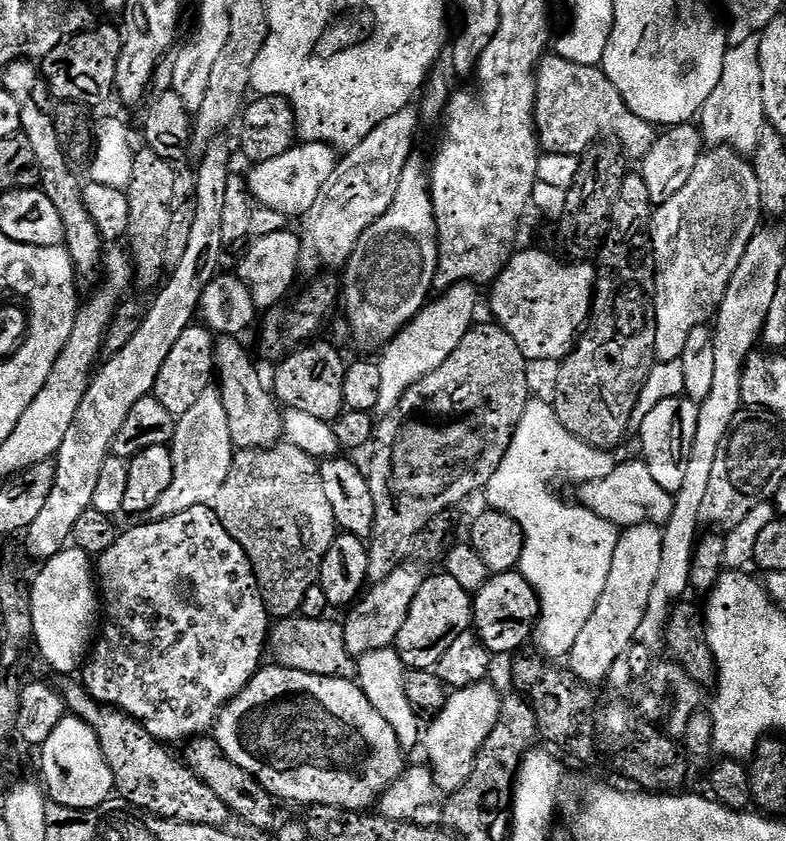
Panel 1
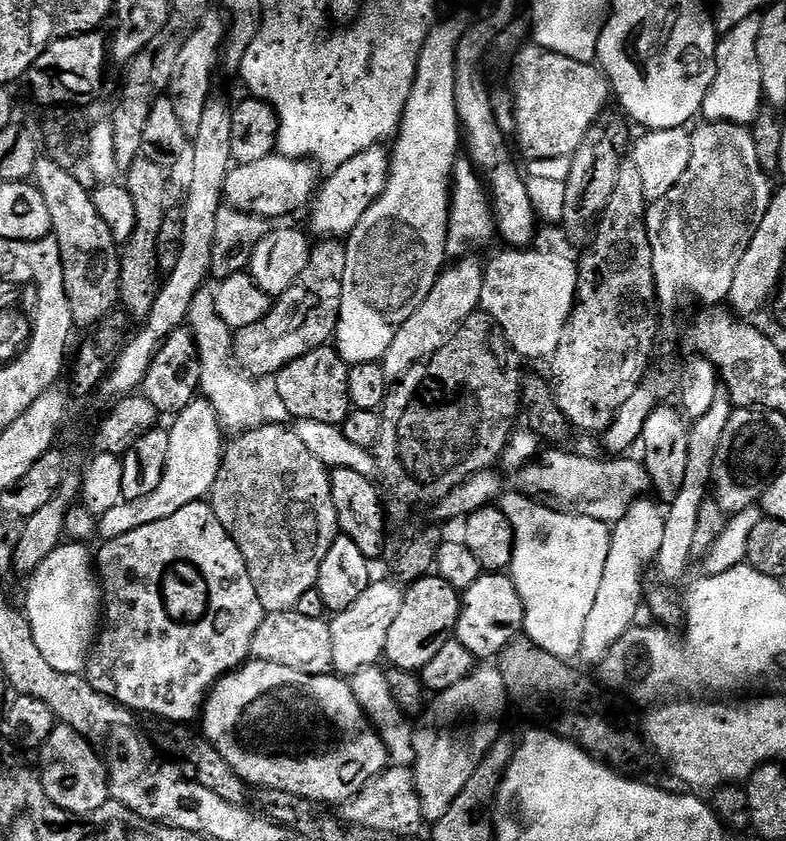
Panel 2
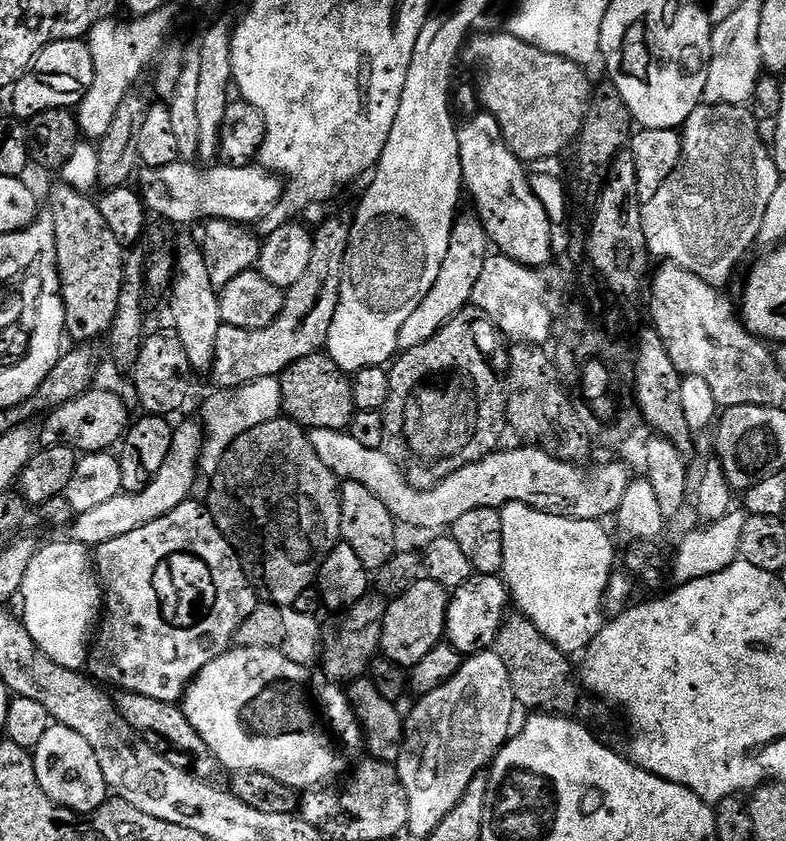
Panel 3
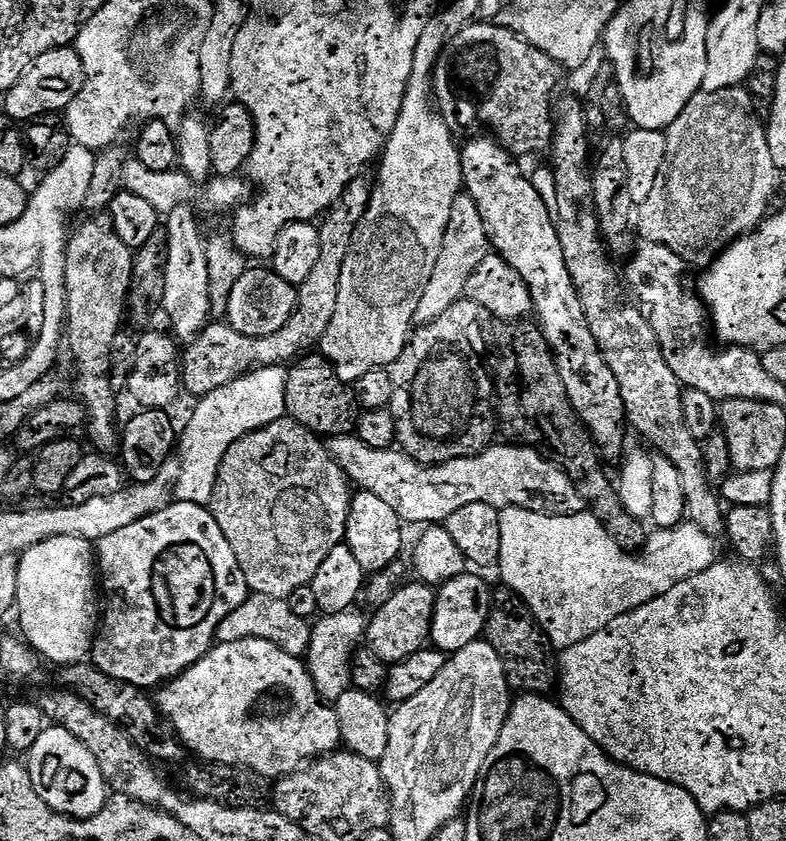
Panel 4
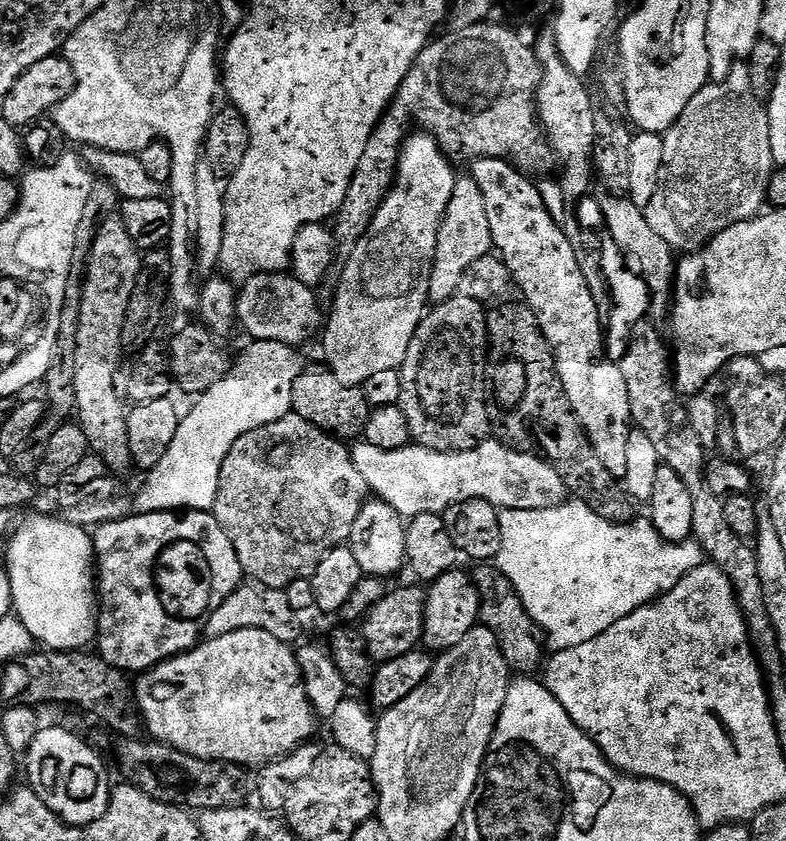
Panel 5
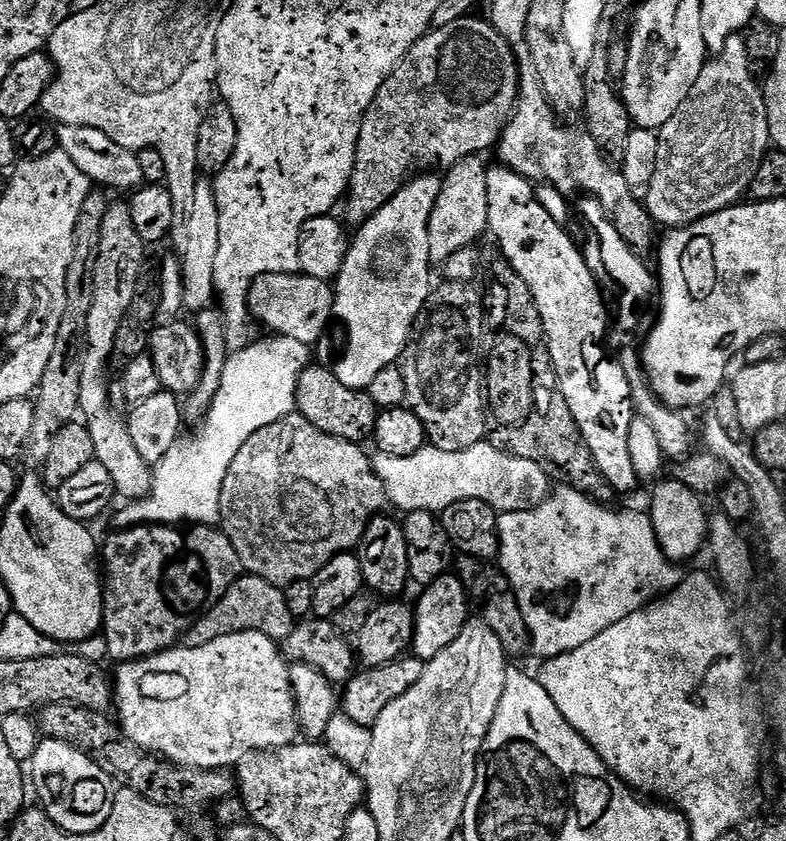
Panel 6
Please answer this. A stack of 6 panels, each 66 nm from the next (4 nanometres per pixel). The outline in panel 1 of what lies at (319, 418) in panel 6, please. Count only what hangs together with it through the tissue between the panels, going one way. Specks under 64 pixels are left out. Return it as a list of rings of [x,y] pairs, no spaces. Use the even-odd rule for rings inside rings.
[[[320,338],[289,351],[284,358],[276,368],[276,377],[270,380],[275,399],[284,408],[303,410],[314,418],[329,422],[337,420],[346,411],[342,394],[346,360],[340,357],[339,350],[334,345],[327,344],[324,338]]]

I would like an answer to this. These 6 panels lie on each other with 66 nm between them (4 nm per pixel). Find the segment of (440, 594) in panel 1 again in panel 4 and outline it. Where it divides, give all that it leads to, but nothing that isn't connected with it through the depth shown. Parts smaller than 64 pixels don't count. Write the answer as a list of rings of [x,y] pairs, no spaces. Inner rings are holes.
[[[405,583],[386,602],[386,606],[375,609],[368,620],[366,647],[387,666],[400,664],[410,654],[419,652],[429,643],[432,634],[432,619],[436,605],[437,589],[431,584]],[[412,583],[412,584],[411,584]]]

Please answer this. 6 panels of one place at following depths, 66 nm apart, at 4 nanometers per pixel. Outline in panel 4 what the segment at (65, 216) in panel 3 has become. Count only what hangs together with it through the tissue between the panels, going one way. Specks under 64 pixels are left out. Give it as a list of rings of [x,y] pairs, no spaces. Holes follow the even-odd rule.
[[[96,214],[73,231],[68,237],[68,248],[65,251],[65,288],[68,295],[66,319],[66,348],[72,351],[76,359],[74,363],[74,392],[84,406],[86,413],[86,433],[92,439],[97,453],[112,454],[120,447],[122,439],[121,429],[116,428],[116,400],[118,393],[111,388],[111,351],[114,338],[122,330],[126,320],[128,307],[128,291],[132,285],[133,249],[118,238],[112,225],[112,218],[107,214]]]

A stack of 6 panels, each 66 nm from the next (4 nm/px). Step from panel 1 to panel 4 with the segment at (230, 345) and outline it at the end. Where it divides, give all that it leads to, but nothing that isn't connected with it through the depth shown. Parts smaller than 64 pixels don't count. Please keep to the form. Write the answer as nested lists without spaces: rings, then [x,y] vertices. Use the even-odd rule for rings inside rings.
[[[181,206],[167,213],[168,254],[166,256],[166,298],[163,315],[172,323],[171,331],[177,341],[191,342],[210,323],[209,263],[206,233],[196,221],[196,212]]]

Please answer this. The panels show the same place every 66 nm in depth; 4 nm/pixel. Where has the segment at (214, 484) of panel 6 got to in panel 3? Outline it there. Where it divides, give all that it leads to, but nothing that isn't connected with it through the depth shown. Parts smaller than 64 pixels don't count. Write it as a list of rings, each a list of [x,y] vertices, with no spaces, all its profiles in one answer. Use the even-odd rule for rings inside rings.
[[[277,377],[256,379],[249,381],[240,389],[237,389],[231,396],[232,400],[228,400],[227,393],[218,392],[212,397],[202,408],[201,423],[205,429],[206,439],[201,448],[201,471],[208,476],[215,475],[218,466],[221,464],[221,458],[224,457],[228,448],[248,429],[253,429],[254,426],[265,424],[266,421],[277,419],[283,408],[281,406],[281,384]]]

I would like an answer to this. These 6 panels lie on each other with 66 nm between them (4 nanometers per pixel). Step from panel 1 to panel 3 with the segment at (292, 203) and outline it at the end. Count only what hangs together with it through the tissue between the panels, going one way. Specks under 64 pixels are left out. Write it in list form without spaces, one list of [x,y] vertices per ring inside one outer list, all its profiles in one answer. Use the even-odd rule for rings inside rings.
[[[177,162],[161,168],[144,168],[139,173],[139,187],[144,201],[157,217],[171,220],[177,226],[200,219],[231,220],[236,224],[252,226],[255,220],[257,223],[269,216],[284,197],[285,181],[263,166],[219,166],[209,176],[203,176],[192,164],[195,163]]]

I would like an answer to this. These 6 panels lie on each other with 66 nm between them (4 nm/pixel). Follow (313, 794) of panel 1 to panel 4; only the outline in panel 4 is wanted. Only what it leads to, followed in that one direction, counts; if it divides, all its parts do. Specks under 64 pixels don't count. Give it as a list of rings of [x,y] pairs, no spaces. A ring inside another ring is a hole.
[[[262,638],[238,642],[225,639],[220,643],[193,668],[187,668],[181,676],[163,685],[154,696],[160,715],[172,725],[173,732],[189,753],[197,752],[204,762],[235,764],[269,778],[283,778],[341,747],[342,733],[336,709],[321,700],[314,678],[310,678],[307,663],[301,657],[286,654],[286,650]]]

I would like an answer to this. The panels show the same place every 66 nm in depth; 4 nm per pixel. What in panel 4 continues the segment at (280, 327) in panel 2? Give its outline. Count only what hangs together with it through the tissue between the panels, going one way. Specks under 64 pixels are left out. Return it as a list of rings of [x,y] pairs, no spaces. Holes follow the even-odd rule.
[[[364,178],[352,180],[346,190],[342,190],[338,202],[334,202],[334,206],[330,206],[324,213],[318,224],[322,254],[318,254],[318,262],[306,282],[299,284],[300,300],[290,322],[282,330],[278,330],[278,334],[243,336],[226,322],[210,322],[198,333],[195,340],[183,349],[183,391],[187,395],[189,392],[193,398],[204,397],[253,369],[287,365],[319,345],[320,339],[330,326],[330,318],[334,318],[334,309],[338,306],[338,286],[342,282],[342,265],[346,263],[346,254],[350,254],[354,230],[358,230],[358,222],[362,222],[368,209],[372,189],[373,185],[369,181],[367,184]]]

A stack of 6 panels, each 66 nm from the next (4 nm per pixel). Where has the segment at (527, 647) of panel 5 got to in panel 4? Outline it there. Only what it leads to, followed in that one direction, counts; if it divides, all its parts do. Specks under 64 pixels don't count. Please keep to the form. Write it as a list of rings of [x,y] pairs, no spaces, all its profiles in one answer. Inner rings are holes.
[[[503,591],[495,593],[495,603],[508,604],[513,600],[512,608],[493,607],[488,616],[486,639],[490,646],[494,646],[494,650],[498,650],[498,658],[502,658],[502,666],[508,675],[508,687],[520,694],[551,693],[551,688],[553,691],[558,680],[558,664],[548,637],[540,631],[535,616],[523,600],[514,599],[511,591]]]

